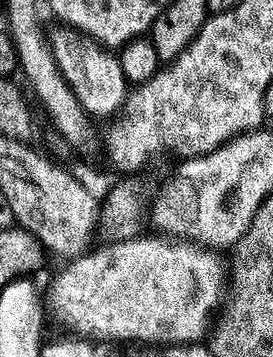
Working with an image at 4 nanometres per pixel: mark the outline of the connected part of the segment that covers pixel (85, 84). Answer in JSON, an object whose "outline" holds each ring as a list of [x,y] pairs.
{"outline":[[[67,25],[57,26],[56,32],[51,32],[52,55],[60,67],[62,77],[70,85],[70,89],[78,97],[89,116],[108,115],[119,112],[124,106],[124,100],[130,90],[129,84],[122,73],[119,58],[109,48],[91,39]]]}

